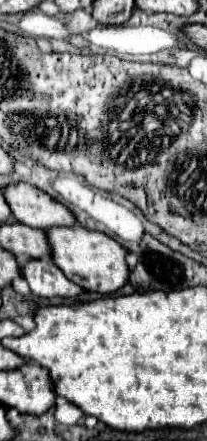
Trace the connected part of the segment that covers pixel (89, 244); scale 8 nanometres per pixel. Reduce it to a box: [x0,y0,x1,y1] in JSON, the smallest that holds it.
[44,226,128,294]

